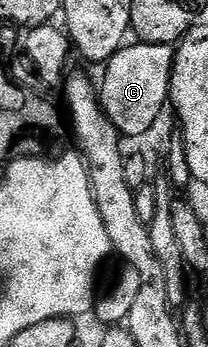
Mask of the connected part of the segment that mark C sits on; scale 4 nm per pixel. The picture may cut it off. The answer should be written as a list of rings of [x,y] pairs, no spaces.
[[[140,41],[125,44],[116,54],[103,66],[104,82],[99,82],[98,96],[100,107],[108,118],[114,123],[114,127],[120,133],[121,138],[144,137],[156,125],[164,105],[170,101],[170,83],[172,82],[172,64],[176,58],[175,48],[171,45],[159,45],[149,41]]]

